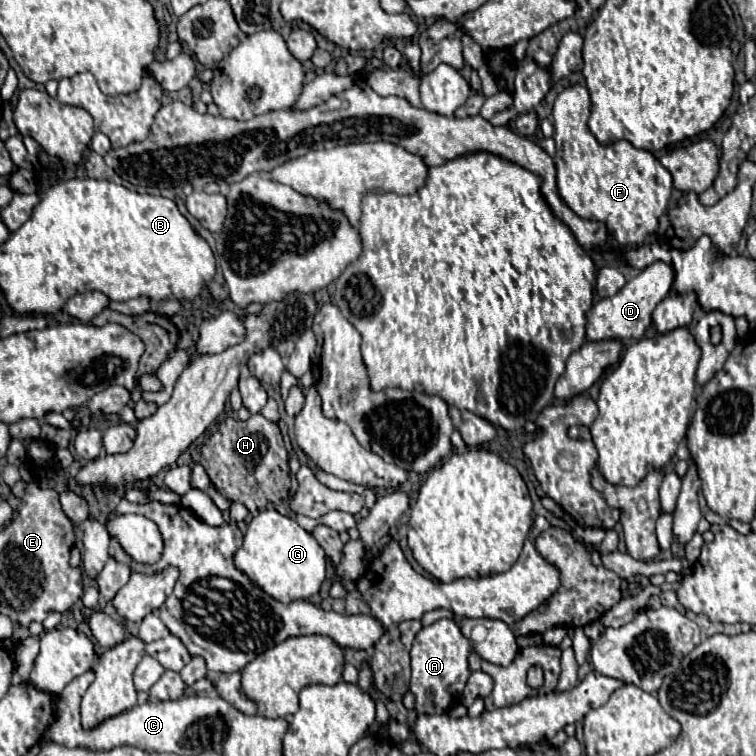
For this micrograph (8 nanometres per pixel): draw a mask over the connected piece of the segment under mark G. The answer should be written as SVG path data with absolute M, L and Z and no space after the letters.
M264 510L254 516L244 534L242 548L234 556L234 564L266 594L284 604L318 594L326 578L326 556L316 538L298 522L276 510Z

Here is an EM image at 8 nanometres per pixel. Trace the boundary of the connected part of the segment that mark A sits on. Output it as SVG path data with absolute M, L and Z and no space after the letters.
M442 618L416 634L416 640L410 650L412 658L410 692L416 698L418 714L444 714L460 700L466 680L470 676L468 656L470 656L470 640L462 636L460 628L452 618Z

